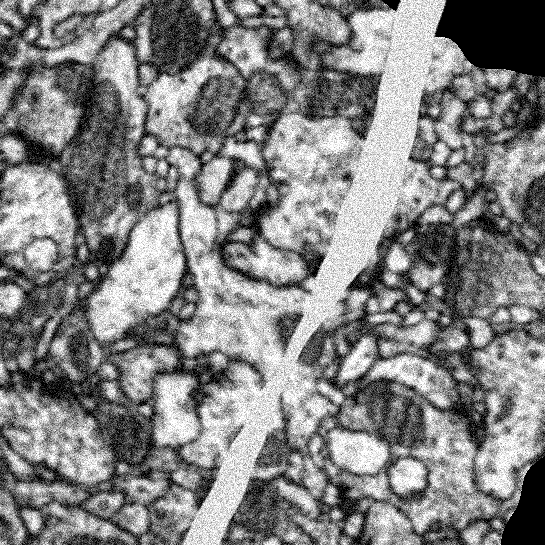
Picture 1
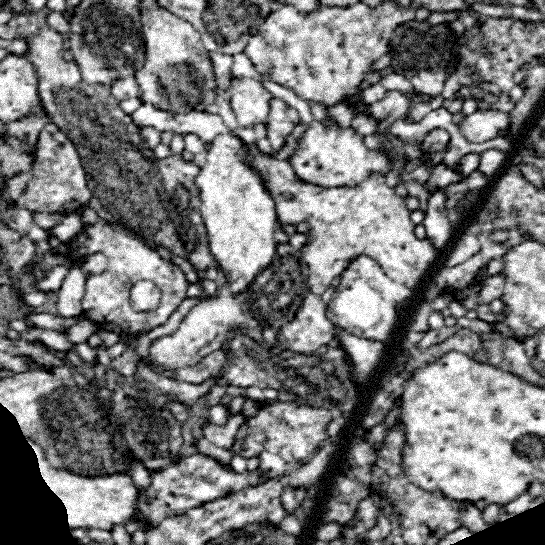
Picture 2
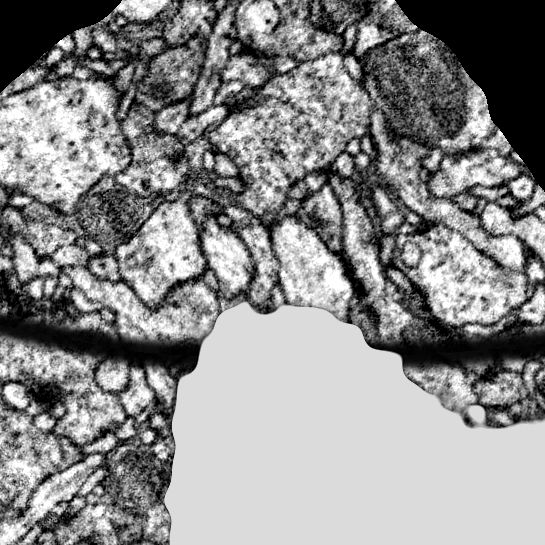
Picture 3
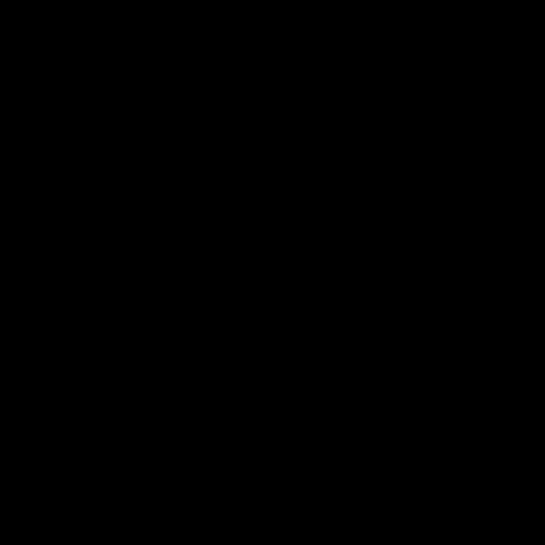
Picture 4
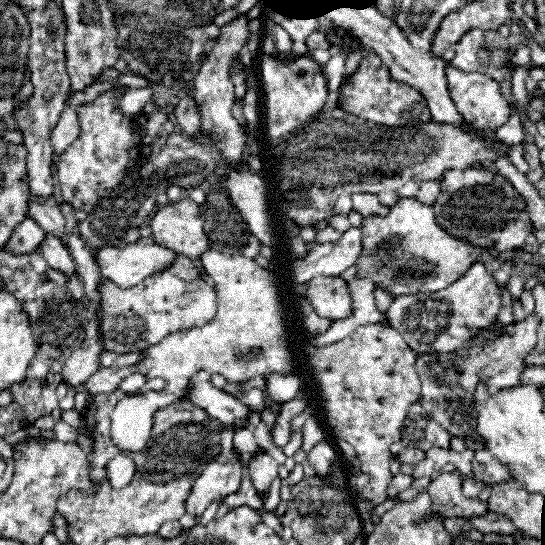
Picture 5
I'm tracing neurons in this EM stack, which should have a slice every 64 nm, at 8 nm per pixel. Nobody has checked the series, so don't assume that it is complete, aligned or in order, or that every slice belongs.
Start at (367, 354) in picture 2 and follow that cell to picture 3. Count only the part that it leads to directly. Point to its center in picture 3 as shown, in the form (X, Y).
(225, 254)

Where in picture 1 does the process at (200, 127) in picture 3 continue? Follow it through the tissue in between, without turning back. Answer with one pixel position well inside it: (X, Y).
(142, 489)

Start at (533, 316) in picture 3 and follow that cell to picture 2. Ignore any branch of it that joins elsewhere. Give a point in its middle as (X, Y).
(70, 226)

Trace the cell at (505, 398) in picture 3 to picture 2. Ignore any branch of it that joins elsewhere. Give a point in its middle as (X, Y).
(128, 87)

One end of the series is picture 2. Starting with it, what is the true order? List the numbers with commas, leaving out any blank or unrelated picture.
2, 5, 1, 3

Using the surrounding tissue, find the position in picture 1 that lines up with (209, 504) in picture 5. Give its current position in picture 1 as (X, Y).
(458, 395)

